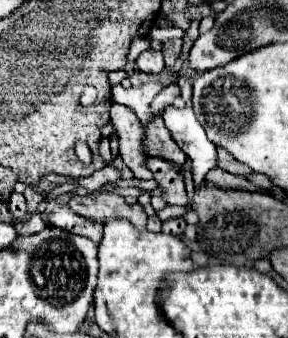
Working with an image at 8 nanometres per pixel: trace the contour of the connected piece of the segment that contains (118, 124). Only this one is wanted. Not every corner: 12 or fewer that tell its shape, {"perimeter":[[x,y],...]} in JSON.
{"perimeter":[[111,104],[119,154],[135,178],[151,180],[141,150],[141,122],[123,104]]}

